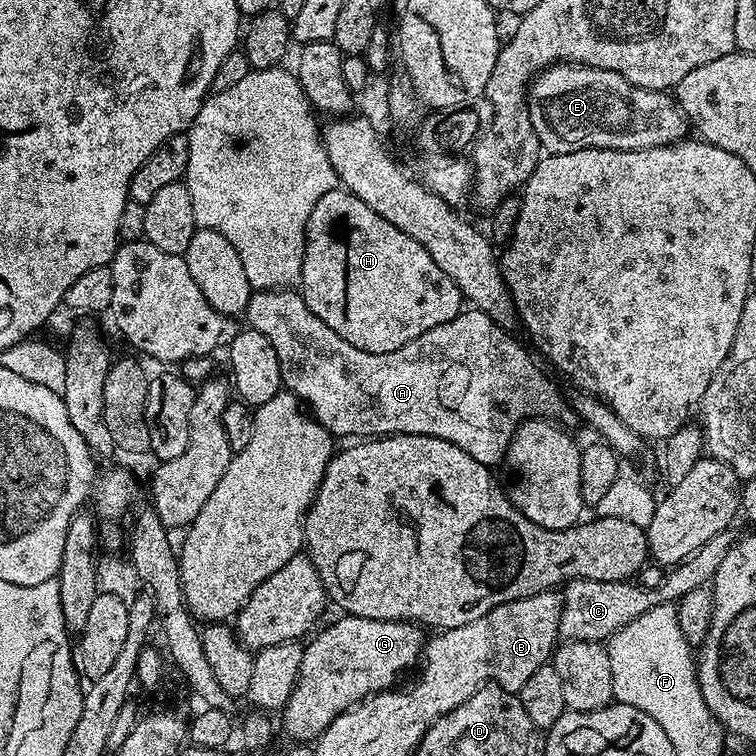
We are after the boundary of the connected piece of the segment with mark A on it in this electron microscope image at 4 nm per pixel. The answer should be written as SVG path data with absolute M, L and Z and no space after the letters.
M296 290L253 291L248 303L246 319L248 319L246 321L247 327L258 330L270 338L270 346L274 346L274 350L278 354L278 362L280 363L282 378L284 379L283 387L287 391L293 392L306 405L312 419L316 420L327 432L331 432L333 437L336 438L340 438L340 436L352 436L348 438L379 438L381 436L395 436L398 432L402 434L418 434L419 436L433 436L434 438L442 438L446 442L454 442L454 446L466 450L466 454L470 454L470 458L478 458L478 462L496 466L499 460L501 463L507 457L508 446L512 441L512 436L516 433L518 425L524 423L525 420L533 418L560 422L563 421L564 408L566 412L566 400L560 397L560 392L556 389L555 382L532 361L533 353L527 347L524 349L512 337L513 333L509 329L498 327L486 313L479 312L477 308L469 307L467 310L461 310L454 318L450 318L450 322L442 322L442 326L434 326L434 330L426 330L426 334L418 334L418 338L406 342L406 346L402 346L398 350L390 350L386 354L370 354L358 346L350 346L350 342L346 342L346 338L338 338L338 334L334 334L334 330L330 330L330 326L326 326L326 322L322 322L322 318L318 318L310 311L306 306L304 297Z

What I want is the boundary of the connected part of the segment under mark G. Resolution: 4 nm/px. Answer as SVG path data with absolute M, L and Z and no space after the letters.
M347 614L339 618L341 620L333 624L325 623L307 641L309 644L303 645L296 685L282 709L284 732L289 741L315 741L340 712L377 692L389 691L393 687L392 679L421 659L426 643L426 632L421 625L406 620L358 618Z

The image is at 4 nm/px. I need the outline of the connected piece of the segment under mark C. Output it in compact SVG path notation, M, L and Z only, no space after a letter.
M725 530L714 534L706 546L698 546L694 554L690 554L680 564L671 565L665 571L661 585L656 589L640 587L636 582L619 580L618 582L594 582L593 580L569 580L563 585L560 596L560 617L558 618L559 639L595 640L607 642L622 626L626 626L654 606L679 602L690 590L711 585L716 579L718 566L722 566L722 558L732 549L734 536Z

